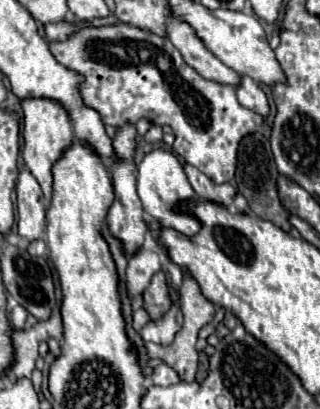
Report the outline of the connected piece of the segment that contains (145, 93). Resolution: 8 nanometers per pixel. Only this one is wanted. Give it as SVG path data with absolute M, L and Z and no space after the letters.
M82 26L66 42L48 42L48 46L64 68L84 76L78 84L80 96L86 106L100 114L104 124L120 126L148 118L152 124L170 126L176 134L172 150L216 184L234 178L240 140L264 124L262 116L240 106L232 86L204 80L182 60L168 38L136 26Z

